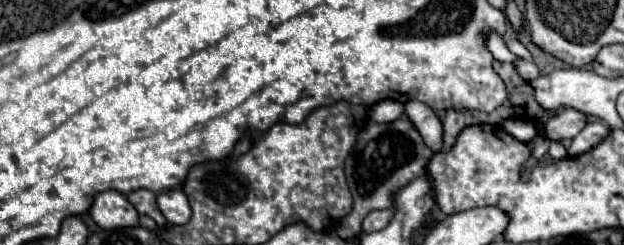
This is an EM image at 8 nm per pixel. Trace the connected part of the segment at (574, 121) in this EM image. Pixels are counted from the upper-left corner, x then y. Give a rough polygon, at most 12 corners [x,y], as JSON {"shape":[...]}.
{"shape":[[582,111],[554,115],[544,135],[552,141],[572,139],[586,127]]}

